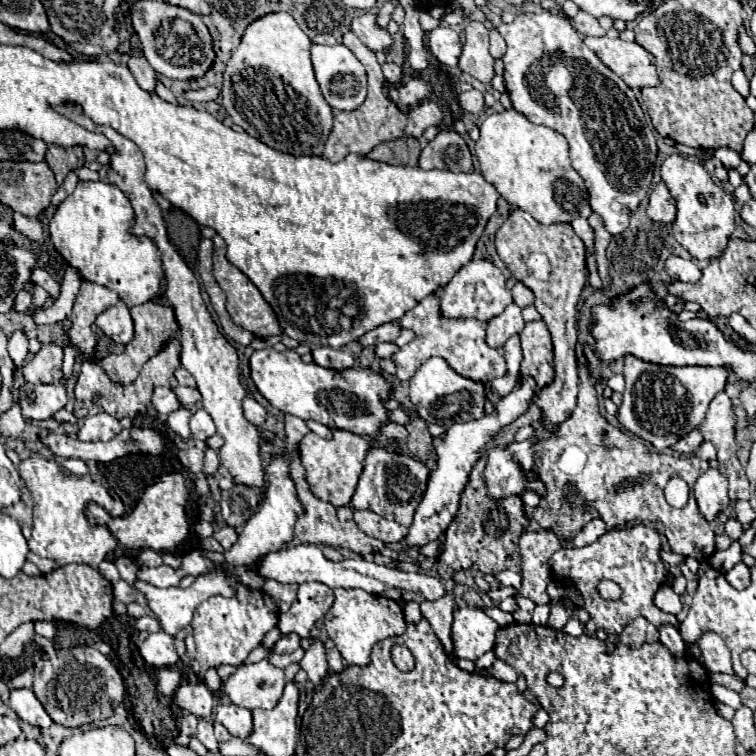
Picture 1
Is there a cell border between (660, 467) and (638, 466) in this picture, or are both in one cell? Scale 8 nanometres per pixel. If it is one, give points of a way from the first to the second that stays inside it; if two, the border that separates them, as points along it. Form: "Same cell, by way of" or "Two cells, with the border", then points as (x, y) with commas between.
Same cell, by way of (649, 466)

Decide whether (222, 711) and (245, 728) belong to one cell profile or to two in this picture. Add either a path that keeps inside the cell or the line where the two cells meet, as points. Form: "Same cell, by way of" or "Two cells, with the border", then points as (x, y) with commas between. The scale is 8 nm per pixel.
Same cell, by way of (232, 721)

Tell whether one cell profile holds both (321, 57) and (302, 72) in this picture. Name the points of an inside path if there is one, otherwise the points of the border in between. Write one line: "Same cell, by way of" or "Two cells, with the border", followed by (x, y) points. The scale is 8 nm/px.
Two cells, with the border (313, 44), (311, 47), (311, 63), (315, 77), (326, 102), (332, 107), (334, 112)

